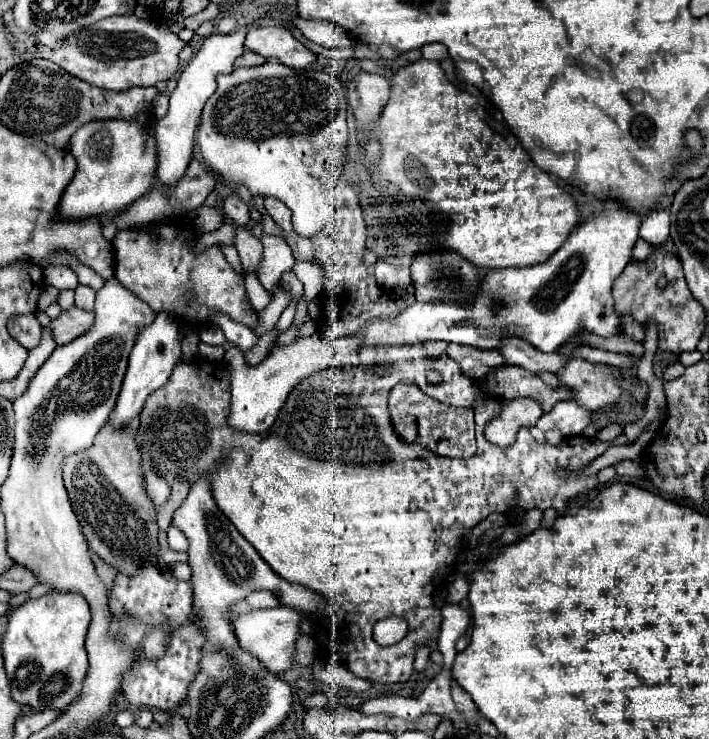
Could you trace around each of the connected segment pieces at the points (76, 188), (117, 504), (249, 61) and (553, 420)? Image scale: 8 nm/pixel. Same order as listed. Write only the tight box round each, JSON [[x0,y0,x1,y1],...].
[[58,120,156,222],[64,424,160,576],[234,50,268,68],[536,400,592,436]]

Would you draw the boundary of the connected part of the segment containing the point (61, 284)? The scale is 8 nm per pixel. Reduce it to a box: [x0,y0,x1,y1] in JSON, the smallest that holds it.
[44,266,78,290]

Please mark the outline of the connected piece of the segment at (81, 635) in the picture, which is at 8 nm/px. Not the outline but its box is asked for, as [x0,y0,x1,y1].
[2,592,88,712]

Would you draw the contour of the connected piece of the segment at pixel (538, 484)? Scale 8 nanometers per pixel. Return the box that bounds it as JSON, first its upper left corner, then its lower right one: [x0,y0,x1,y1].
[136,360,628,682]

